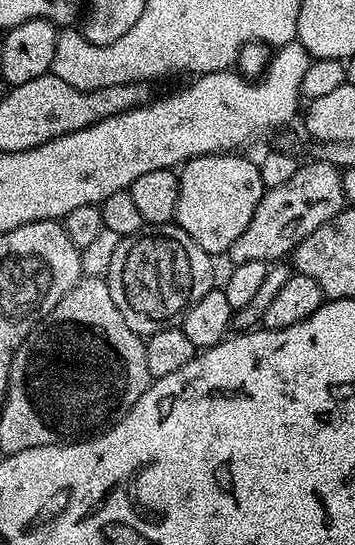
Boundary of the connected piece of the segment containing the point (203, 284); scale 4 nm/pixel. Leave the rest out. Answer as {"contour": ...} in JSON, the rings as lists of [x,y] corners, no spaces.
{"contour":[[[152,225],[117,243],[105,280],[125,323],[137,334],[150,335],[174,326],[191,304],[213,288],[211,261],[212,254],[197,247],[178,225]]]}

